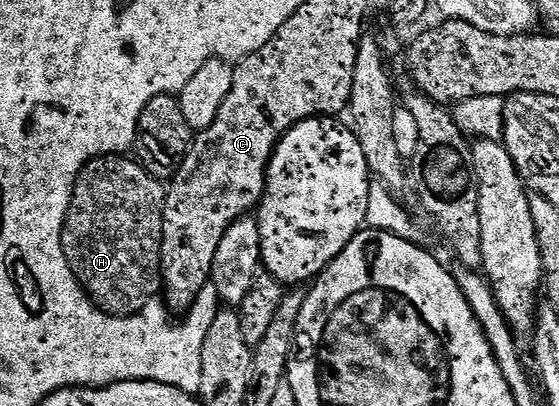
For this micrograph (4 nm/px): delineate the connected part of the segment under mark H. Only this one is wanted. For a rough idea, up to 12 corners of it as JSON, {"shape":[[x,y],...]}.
{"shape":[[130,155],[74,184],[62,246],[98,309],[163,292],[167,186]]}

